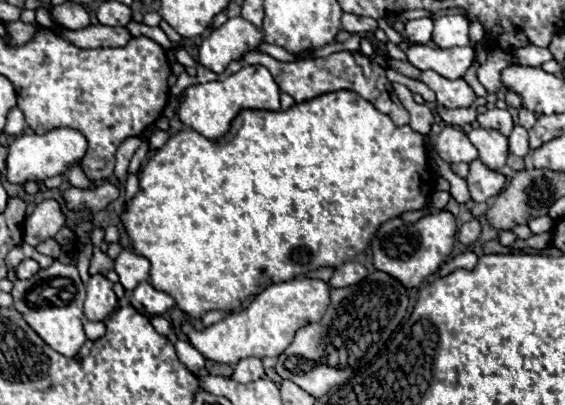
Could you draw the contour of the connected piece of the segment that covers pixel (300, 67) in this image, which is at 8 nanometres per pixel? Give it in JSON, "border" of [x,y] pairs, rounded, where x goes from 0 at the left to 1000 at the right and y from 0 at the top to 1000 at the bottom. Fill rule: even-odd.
{"border":[[[442,126],[442,131],[435,131],[432,156],[467,160],[481,180],[481,190],[488,195],[492,215],[503,230],[510,230],[513,240],[520,240],[524,254],[556,244],[559,235],[573,235],[584,225],[616,220],[616,225],[630,225],[637,240],[655,249],[669,274],[683,279],[697,299],[697,309],[704,309],[704,314],[722,309],[722,274],[704,249],[694,205],[683,195],[683,175],[665,151],[658,151],[655,141],[641,136],[637,126],[627,126],[627,131],[623,126],[598,126],[598,131],[588,131],[584,141],[531,146],[531,151],[492,151],[471,131]]]}

